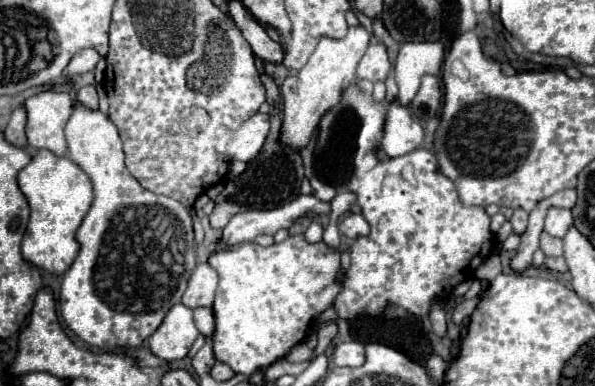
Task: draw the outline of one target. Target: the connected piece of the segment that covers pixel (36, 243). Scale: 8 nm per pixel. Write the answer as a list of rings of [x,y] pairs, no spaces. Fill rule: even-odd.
[[[39,149],[33,155],[31,163],[19,171],[17,183],[31,209],[27,237],[21,245],[23,257],[29,263],[43,267],[51,273],[65,273],[79,251],[75,231],[93,201],[93,185],[89,175],[69,157],[57,157],[47,149]]]

